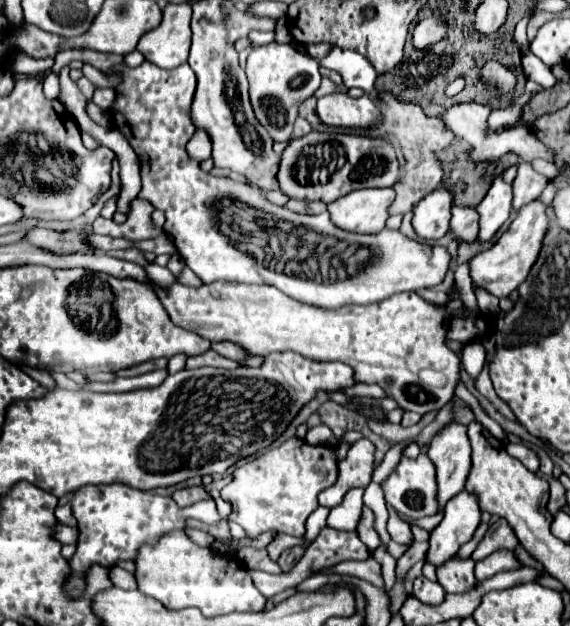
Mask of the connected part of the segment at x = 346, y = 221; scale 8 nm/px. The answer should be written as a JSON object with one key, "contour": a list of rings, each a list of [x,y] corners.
{"contour":[[[392,187],[354,190],[352,194],[328,204],[330,220],[346,232],[376,234],[386,224],[388,206],[394,196]]]}

